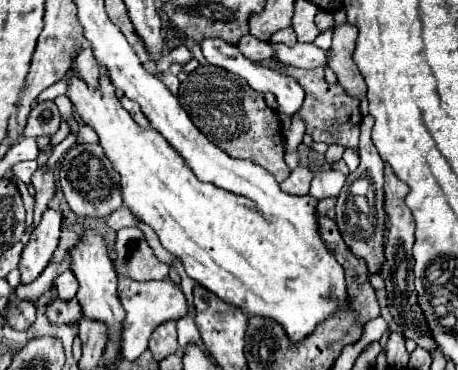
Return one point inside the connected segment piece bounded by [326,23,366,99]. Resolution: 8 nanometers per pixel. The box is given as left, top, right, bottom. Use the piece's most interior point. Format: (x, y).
(340, 61)

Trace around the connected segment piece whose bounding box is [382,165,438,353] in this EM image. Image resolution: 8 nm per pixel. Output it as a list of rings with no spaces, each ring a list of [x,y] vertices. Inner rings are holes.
[[[386,165],[384,171],[384,191],[386,191],[386,215],[388,215],[388,229],[386,229],[386,263],[384,263],[384,279],[386,279],[386,293],[388,293],[388,309],[396,323],[400,325],[406,339],[412,339],[418,347],[424,347],[428,353],[436,351],[438,345],[430,333],[430,327],[426,327],[426,317],[418,305],[418,293],[414,289],[414,259],[412,259],[412,245],[414,245],[414,219],[410,215],[410,209],[404,205],[404,197],[408,193],[408,187],[392,173],[392,169]]]

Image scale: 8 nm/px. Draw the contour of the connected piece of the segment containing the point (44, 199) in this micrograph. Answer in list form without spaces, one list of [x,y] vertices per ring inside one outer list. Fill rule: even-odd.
[[[38,169],[38,171],[32,175],[32,185],[34,185],[34,199],[36,199],[34,223],[32,223],[32,225],[38,225],[44,209],[48,207],[52,195],[54,195],[54,191],[56,191],[56,181],[54,181],[52,171]]]

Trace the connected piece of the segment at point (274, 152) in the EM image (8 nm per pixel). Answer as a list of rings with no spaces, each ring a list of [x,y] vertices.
[[[200,65],[180,83],[178,99],[192,123],[230,157],[250,159],[262,165],[278,183],[290,175],[290,169],[284,163],[282,127],[274,111],[266,105],[264,95],[250,89],[242,77],[216,65]]]

